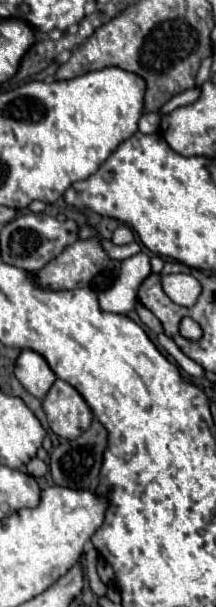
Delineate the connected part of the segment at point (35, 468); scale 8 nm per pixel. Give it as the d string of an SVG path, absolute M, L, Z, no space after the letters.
M34 457L27 465L27 473L35 478L44 476L48 469L48 465L37 457Z

